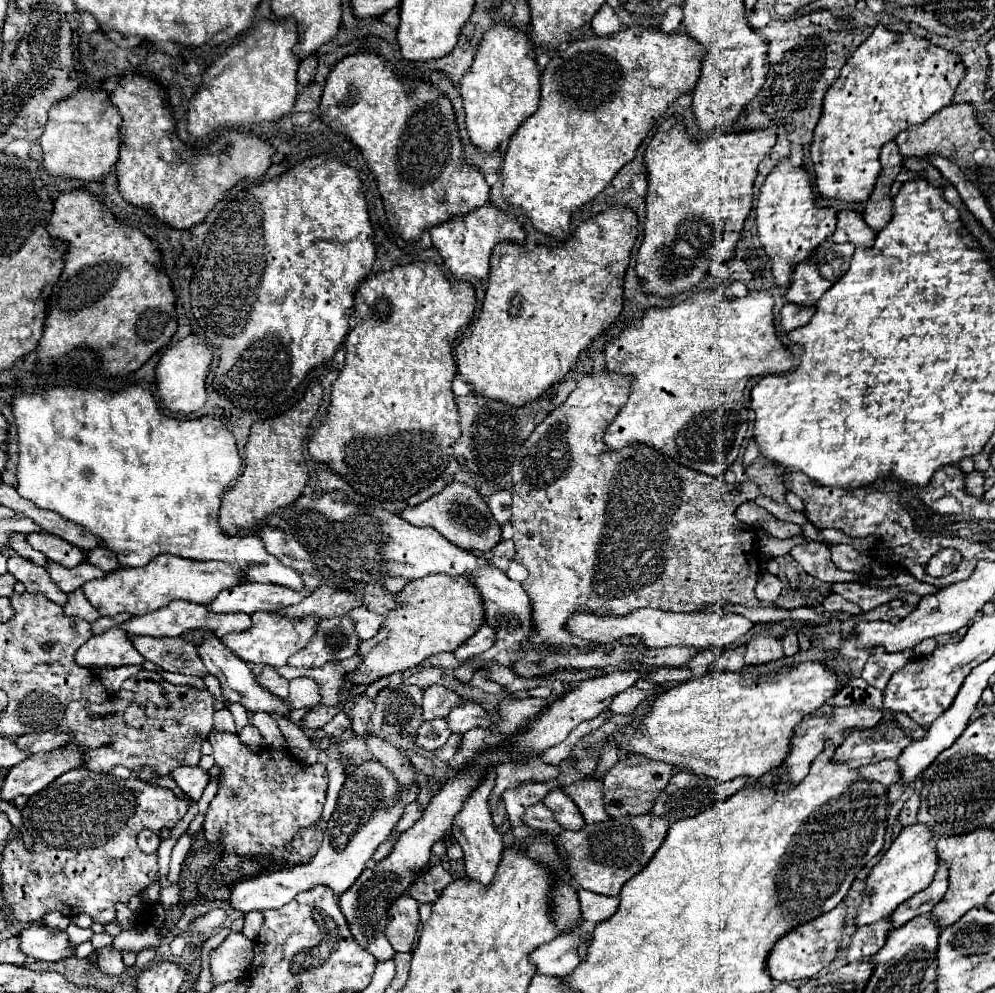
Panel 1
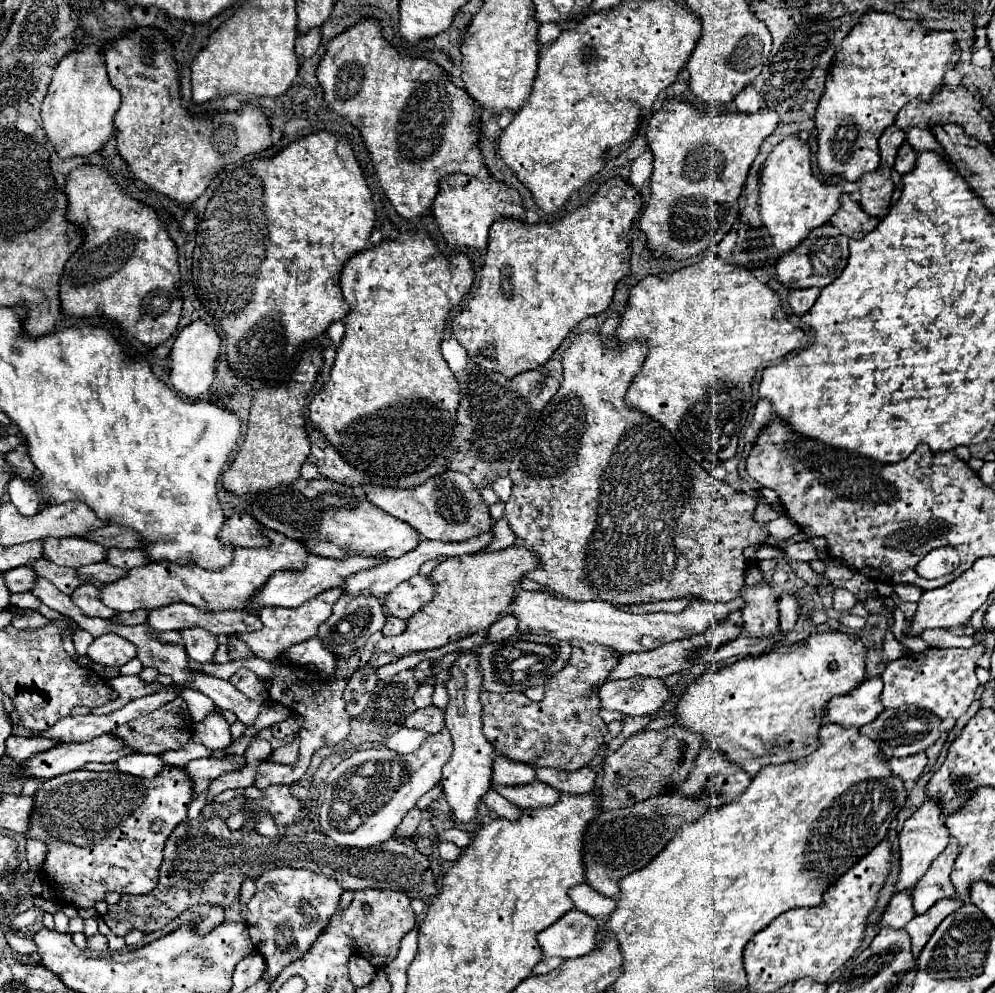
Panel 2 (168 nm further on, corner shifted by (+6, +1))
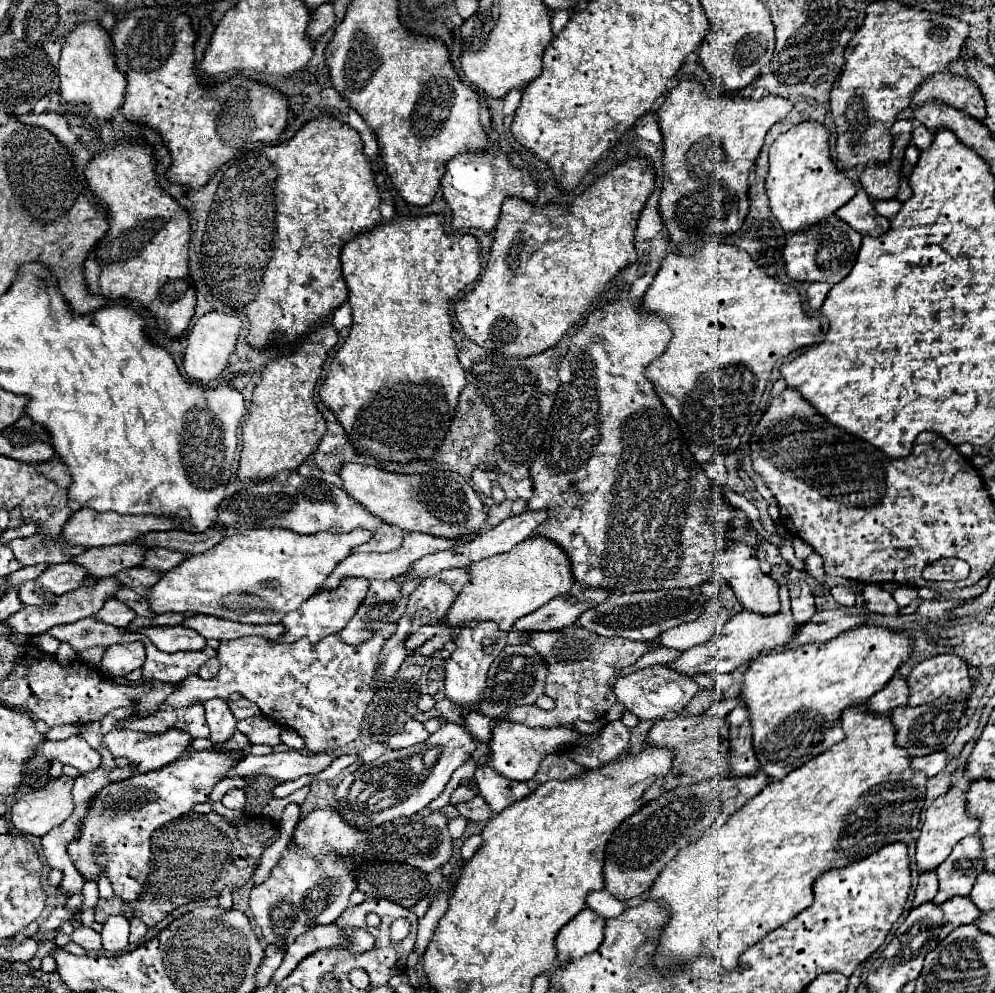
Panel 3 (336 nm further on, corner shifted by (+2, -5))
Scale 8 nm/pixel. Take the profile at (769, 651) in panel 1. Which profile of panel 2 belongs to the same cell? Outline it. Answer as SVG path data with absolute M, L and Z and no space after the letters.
M762 579L758 585L742 587L742 617L750 637L770 637L778 631L778 595Z

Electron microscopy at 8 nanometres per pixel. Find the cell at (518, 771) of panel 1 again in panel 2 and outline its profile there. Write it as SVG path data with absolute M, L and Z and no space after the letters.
M570 639L568 643L572 643L572 655L564 669L560 669L548 679L548 683L544 685L546 693L540 703L530 701L524 693L482 693L480 699L484 705L484 735L494 745L494 755L506 755L520 763L530 763L536 767L554 767L562 771L578 771L596 757L600 745L608 735L608 725L598 715L600 697L596 693L596 687L600 687L608 679L620 655L600 643L580 643L578 639Z

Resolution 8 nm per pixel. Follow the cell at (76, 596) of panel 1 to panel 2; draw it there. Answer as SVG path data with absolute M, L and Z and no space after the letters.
M86 583L82 587L78 587L72 595L72 601L82 609L84 615L88 617L102 617L102 619L112 619L116 615L116 611L112 611L110 607L106 607L102 601L100 601L100 593L94 585Z

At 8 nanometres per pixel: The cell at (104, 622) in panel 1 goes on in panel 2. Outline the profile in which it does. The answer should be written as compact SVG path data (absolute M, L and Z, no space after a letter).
M140 609L140 611L132 611L132 613L118 613L112 623L122 623L122 625L140 625L146 623L148 619L148 611Z

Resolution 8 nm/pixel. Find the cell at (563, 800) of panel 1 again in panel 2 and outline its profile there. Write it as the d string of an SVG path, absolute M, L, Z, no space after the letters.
M534 781L532 785L524 787L494 787L502 797L506 797L510 803L518 807L546 807L554 805L558 801L558 791L544 785L542 781Z

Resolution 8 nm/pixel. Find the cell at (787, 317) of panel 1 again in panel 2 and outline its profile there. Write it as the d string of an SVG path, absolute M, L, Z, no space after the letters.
M812 287L812 289L796 289L796 291L790 291L788 303L790 303L792 311L800 317L814 305L818 295L820 295L820 289L816 289L816 287Z

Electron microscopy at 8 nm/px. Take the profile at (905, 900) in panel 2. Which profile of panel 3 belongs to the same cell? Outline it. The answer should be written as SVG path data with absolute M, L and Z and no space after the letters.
M934 871L922 873L920 881L918 881L918 887L916 887L916 893L914 893L912 907L918 907L922 903L932 901L932 897L936 895L936 889L938 889L938 885L936 885L936 873Z

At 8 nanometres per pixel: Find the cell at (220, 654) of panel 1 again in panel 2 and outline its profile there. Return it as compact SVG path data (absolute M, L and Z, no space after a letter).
M184 629L180 631L182 639L184 639L184 647L186 647L186 653L190 659L194 661L212 661L212 655L218 647L216 643L216 637L210 633L210 631L204 631L204 629Z

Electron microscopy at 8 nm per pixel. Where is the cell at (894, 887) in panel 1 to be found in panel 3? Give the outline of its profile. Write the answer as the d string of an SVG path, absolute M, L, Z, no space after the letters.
M950 787L944 795L940 795L928 809L926 809L926 819L920 829L920 837L916 841L916 865L920 867L920 873L934 871L936 865L940 865L954 849L954 845L968 837L974 835L978 829L978 821L974 817L966 815L966 793L958 787Z

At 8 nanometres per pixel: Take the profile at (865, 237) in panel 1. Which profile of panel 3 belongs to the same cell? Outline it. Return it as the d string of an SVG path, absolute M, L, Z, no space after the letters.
M860 189L846 205L842 205L836 215L848 223L854 231L860 235L870 235L870 237L880 237L880 233L886 233L890 229L890 221L882 215L876 213L872 199Z

